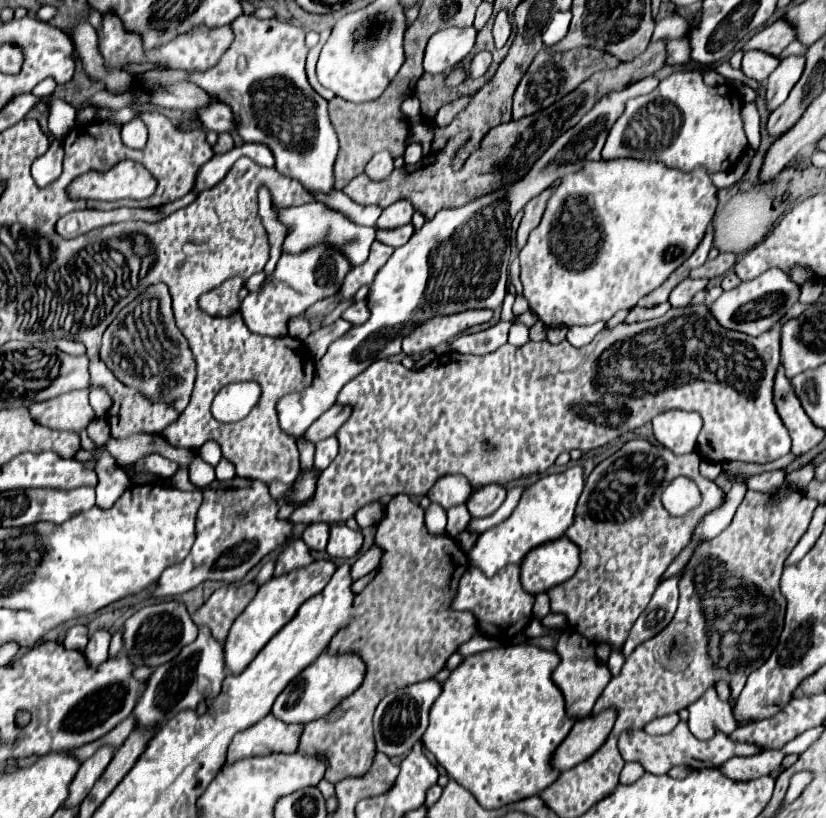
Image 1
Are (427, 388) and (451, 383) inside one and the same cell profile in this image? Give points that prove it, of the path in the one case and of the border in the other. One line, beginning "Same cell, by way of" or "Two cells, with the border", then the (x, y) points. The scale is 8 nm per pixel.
Same cell, by way of (441, 396)

